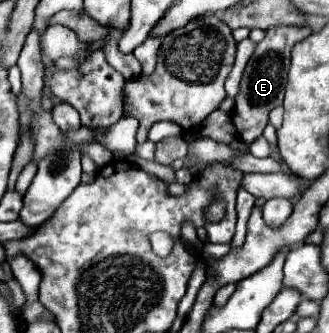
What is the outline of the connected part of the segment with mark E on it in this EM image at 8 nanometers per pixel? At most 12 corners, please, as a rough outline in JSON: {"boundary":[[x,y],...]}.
{"boundary":[[276,26],[246,64],[232,120],[260,138],[282,104],[290,50],[310,26]]}

